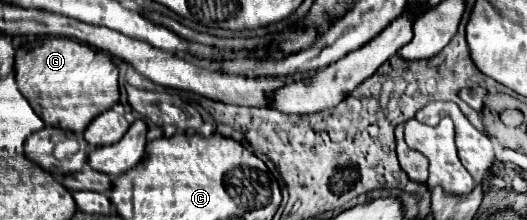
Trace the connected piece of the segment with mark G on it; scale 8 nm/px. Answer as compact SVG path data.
M48 36L24 44L16 52L16 76L20 92L28 96L34 112L38 112L46 124L74 134L82 134L98 114L120 102L118 68L112 56L72 38Z

